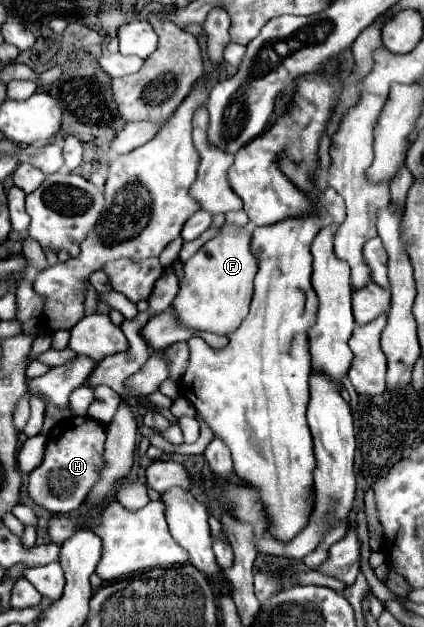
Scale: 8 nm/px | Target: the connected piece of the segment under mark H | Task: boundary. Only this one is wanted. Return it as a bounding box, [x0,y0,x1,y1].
[28,416,106,514]

